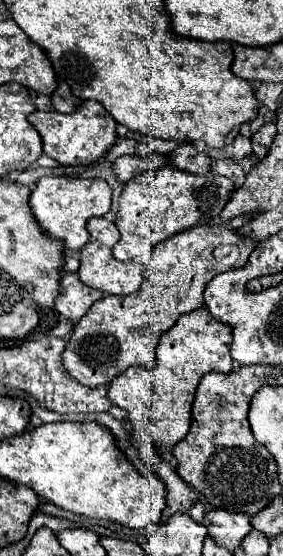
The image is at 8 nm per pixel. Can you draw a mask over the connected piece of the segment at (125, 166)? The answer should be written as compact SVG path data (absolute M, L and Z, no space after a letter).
M152 153L148 156L138 155L124 155L120 156L114 164L112 164L112 170L114 170L114 176L120 184L126 184L130 178L138 176L138 174L144 174L148 170L154 170L154 168L160 168L164 166L166 158L162 154Z

